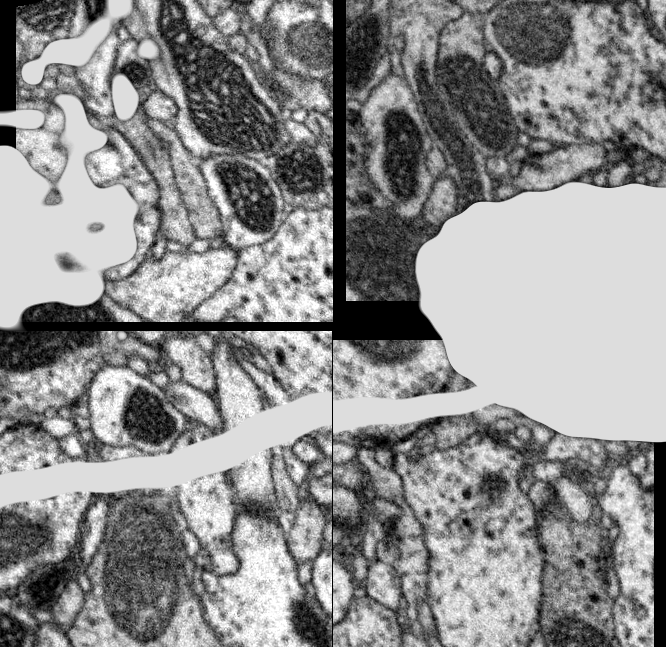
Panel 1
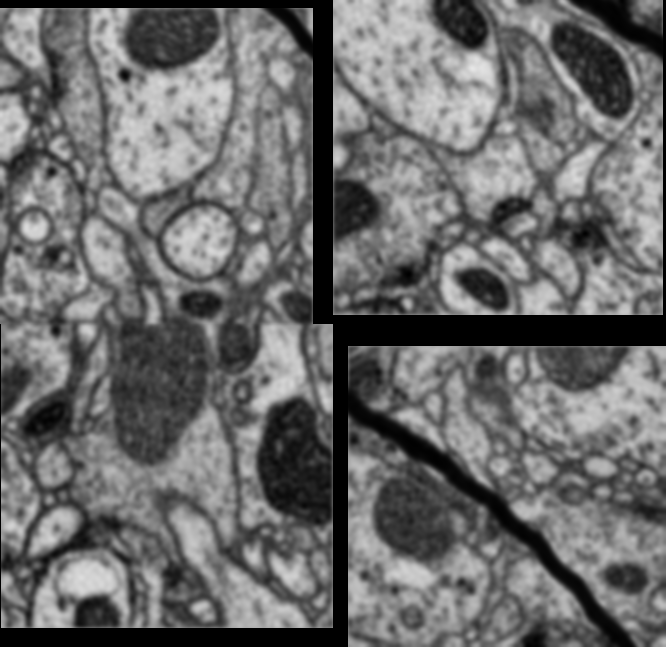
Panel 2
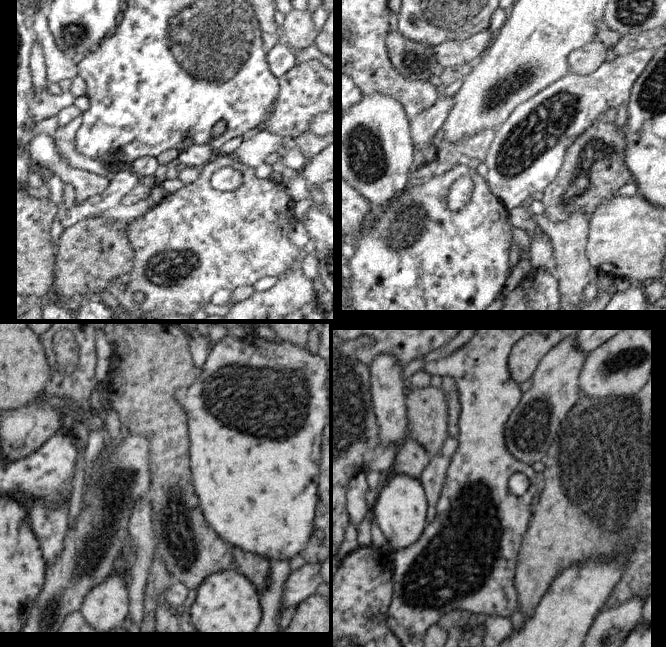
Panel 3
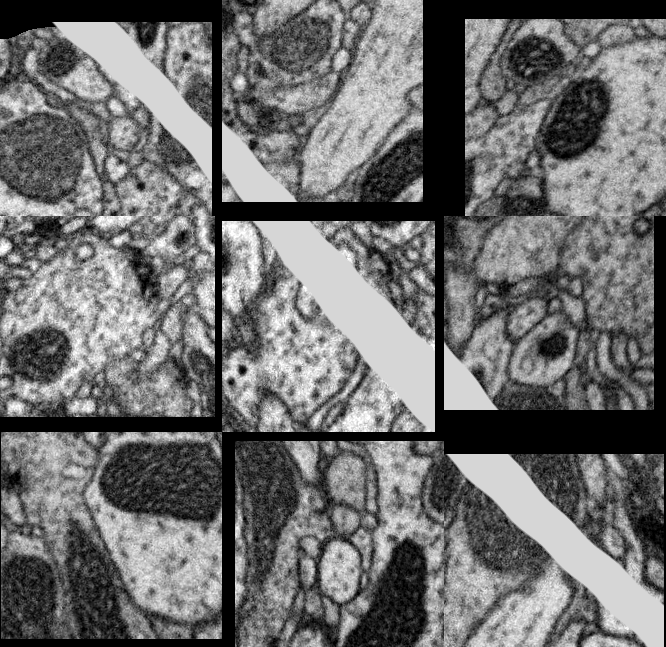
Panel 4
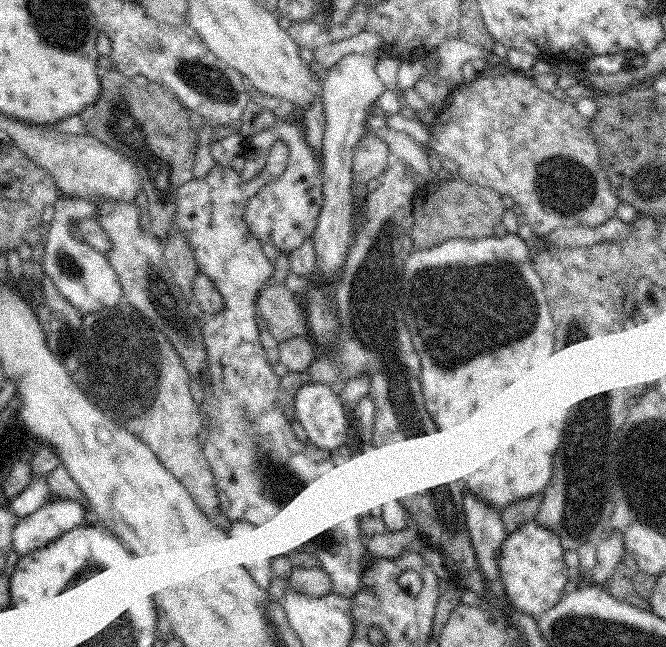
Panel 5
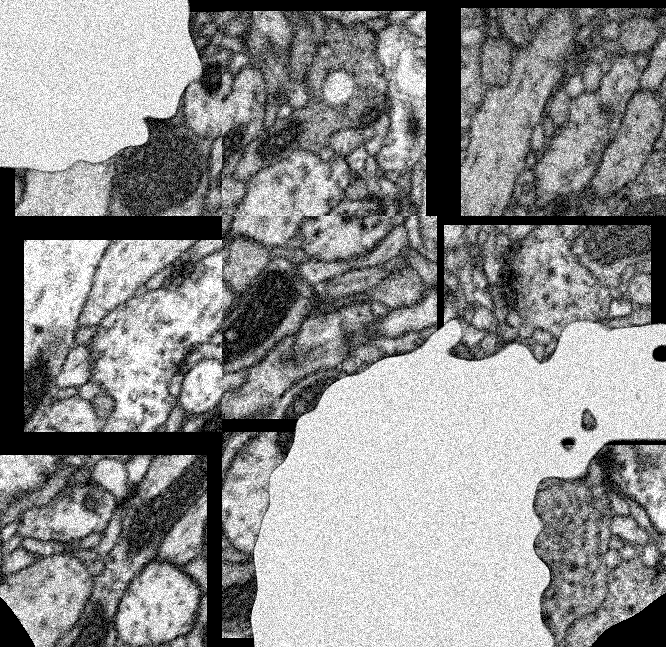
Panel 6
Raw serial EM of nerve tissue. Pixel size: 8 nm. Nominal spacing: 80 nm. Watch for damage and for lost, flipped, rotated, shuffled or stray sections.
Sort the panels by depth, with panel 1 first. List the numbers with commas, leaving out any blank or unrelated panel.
1, 2, 3, 4, 5, 6

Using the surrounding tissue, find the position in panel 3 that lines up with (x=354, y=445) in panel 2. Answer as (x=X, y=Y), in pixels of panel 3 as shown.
(x=457, y=160)

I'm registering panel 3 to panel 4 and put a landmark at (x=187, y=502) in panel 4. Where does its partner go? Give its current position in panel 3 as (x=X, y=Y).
(x=276, y=421)

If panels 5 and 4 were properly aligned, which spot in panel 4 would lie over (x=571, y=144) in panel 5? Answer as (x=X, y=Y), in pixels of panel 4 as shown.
(x=34, y=318)

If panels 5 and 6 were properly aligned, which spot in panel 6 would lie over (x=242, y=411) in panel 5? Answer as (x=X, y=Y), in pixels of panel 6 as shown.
(x=171, y=321)

